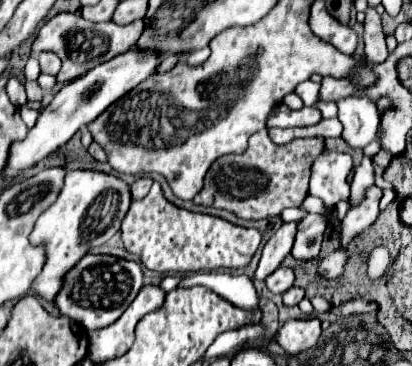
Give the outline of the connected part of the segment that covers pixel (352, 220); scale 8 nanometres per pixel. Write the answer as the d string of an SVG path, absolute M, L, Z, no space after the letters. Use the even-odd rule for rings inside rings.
M371 186L365 190L365 196L359 204L353 204L349 200L349 212L347 212L347 202L337 204L335 218L343 220L343 242L345 244L351 242L357 234L361 234L365 228L369 228L377 220L381 196L383 196L383 190L379 186Z

